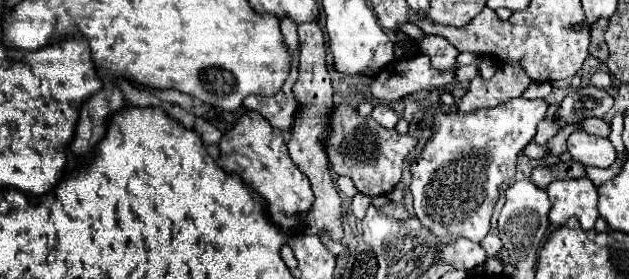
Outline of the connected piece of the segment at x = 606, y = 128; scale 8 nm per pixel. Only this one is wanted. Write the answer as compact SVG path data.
M591 117L591 119L583 121L581 127L583 127L587 133L597 135L597 137L609 137L609 133L611 133L611 125L609 125L605 119L597 119L597 117Z

